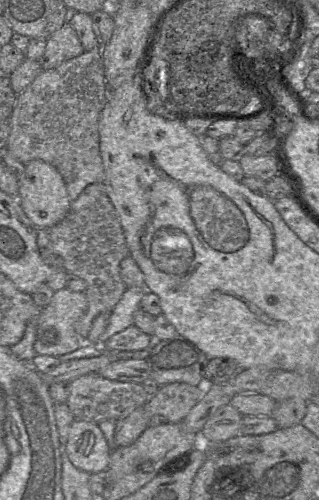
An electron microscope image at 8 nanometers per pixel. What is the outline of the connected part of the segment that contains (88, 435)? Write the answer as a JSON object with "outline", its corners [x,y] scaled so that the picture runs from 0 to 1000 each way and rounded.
{"outline":[[[232,840],[207,886],[207,906],[238,936],[292,948],[339,938],[348,900],[304,848]]]}

